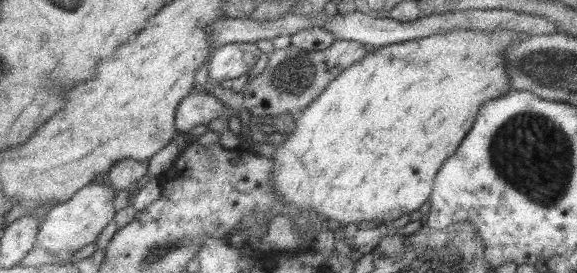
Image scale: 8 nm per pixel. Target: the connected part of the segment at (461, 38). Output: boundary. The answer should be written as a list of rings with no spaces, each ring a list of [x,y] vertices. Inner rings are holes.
[[[496,27],[494,30],[474,30],[469,28],[453,28],[447,31],[440,31],[439,34],[420,37],[411,41],[404,41],[398,44],[389,44],[376,49],[372,54],[366,54],[364,58],[345,68],[330,84],[320,93],[320,96],[309,104],[296,117],[296,127],[294,132],[289,133],[289,137],[282,143],[282,146],[275,149],[271,159],[274,161],[274,171],[272,171],[272,184],[276,194],[284,204],[292,204],[298,210],[308,210],[318,213],[322,220],[337,224],[360,224],[361,221],[378,221],[382,224],[390,225],[403,213],[420,210],[429,202],[434,180],[438,175],[440,166],[448,156],[456,152],[468,130],[472,128],[478,110],[484,102],[494,100],[506,92],[510,92],[510,78],[506,72],[506,60],[504,60],[504,50],[510,44],[518,44],[521,40],[514,38],[526,38],[529,32],[516,30],[506,30],[506,27]]]

